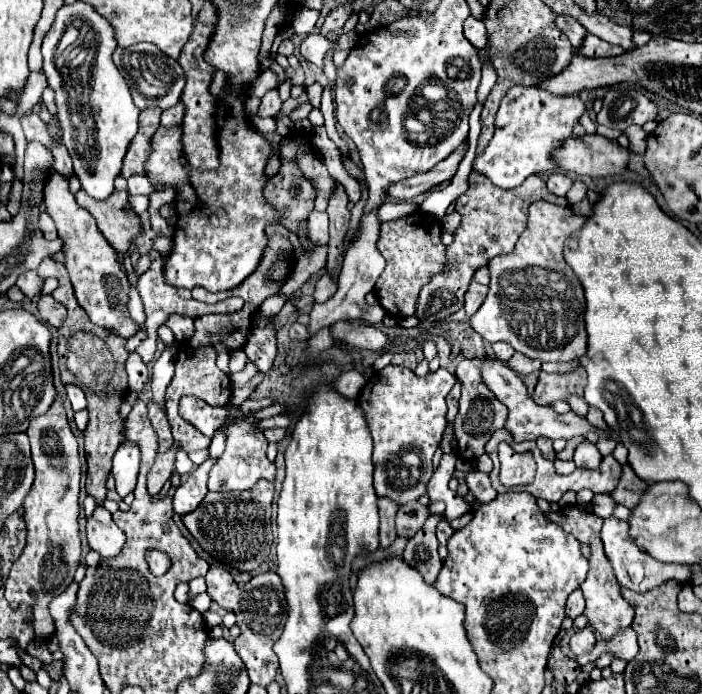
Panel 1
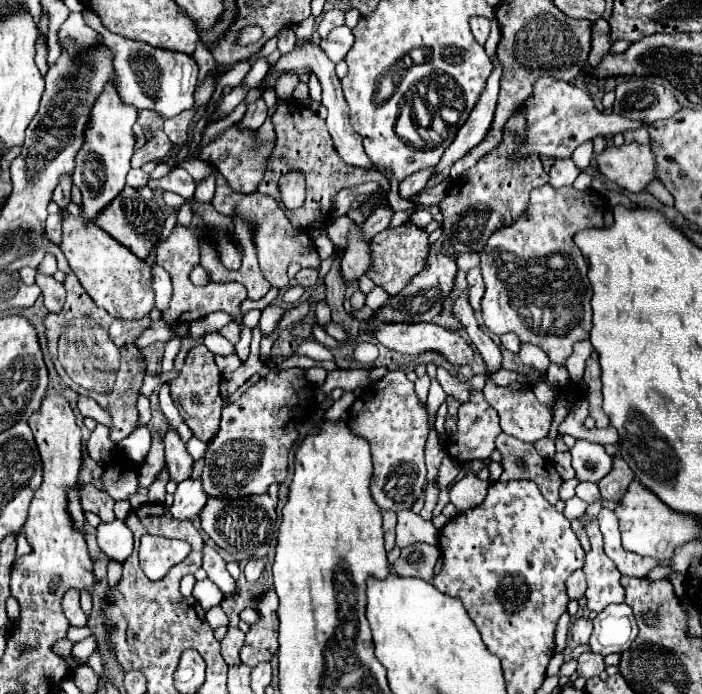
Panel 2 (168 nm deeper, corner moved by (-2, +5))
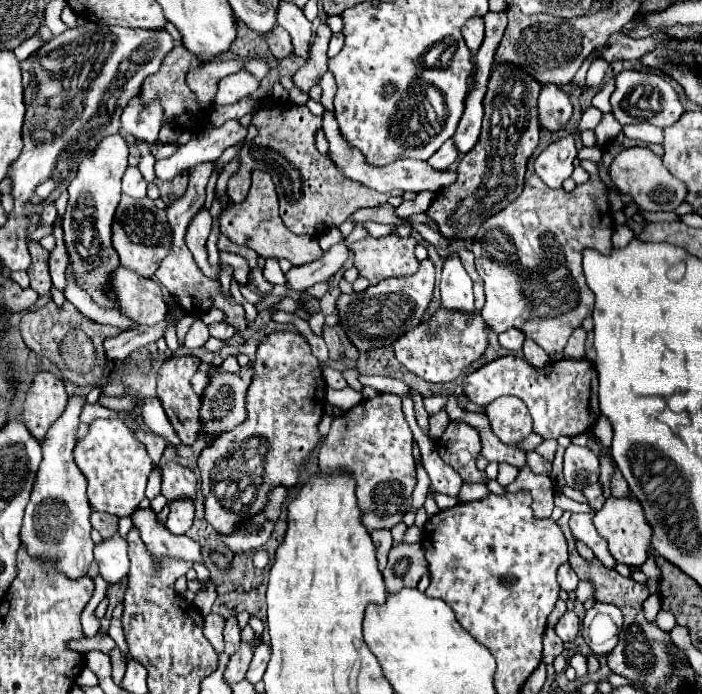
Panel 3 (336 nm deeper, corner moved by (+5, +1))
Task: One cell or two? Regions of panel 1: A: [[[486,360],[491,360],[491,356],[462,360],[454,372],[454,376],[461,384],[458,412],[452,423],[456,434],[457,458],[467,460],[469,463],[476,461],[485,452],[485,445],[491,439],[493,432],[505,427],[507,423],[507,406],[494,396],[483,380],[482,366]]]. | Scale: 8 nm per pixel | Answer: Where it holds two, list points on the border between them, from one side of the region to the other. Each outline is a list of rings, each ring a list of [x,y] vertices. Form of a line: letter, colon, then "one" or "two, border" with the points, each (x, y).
A: one

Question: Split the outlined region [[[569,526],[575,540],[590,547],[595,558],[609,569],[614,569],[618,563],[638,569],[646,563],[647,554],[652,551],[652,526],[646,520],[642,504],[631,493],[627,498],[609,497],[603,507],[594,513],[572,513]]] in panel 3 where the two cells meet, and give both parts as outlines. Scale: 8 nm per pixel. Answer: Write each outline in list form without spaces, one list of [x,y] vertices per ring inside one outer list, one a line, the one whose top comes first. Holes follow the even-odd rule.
[[[633,494],[627,498],[606,499],[603,507],[593,513],[595,530],[603,539],[606,539],[610,554],[617,563],[624,563],[632,569],[642,567],[647,560],[647,554],[652,551],[651,537],[653,536],[652,526],[647,522],[642,504],[635,499]]]
[[[572,513],[569,526],[575,540],[580,540],[590,547],[595,558],[599,559],[603,566],[614,569],[618,565],[616,559],[610,554],[608,542],[595,530],[593,513]]]

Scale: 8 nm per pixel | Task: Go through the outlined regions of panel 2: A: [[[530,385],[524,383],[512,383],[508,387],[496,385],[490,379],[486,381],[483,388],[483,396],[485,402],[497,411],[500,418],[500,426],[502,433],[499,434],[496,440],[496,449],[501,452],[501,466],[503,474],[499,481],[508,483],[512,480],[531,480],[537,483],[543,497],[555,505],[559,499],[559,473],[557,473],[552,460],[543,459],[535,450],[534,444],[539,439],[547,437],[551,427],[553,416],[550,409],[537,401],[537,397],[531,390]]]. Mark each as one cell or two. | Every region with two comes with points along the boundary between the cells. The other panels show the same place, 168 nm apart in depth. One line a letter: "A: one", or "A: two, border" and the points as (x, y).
A: two, border (502, 432), (518, 438), (533, 444)

